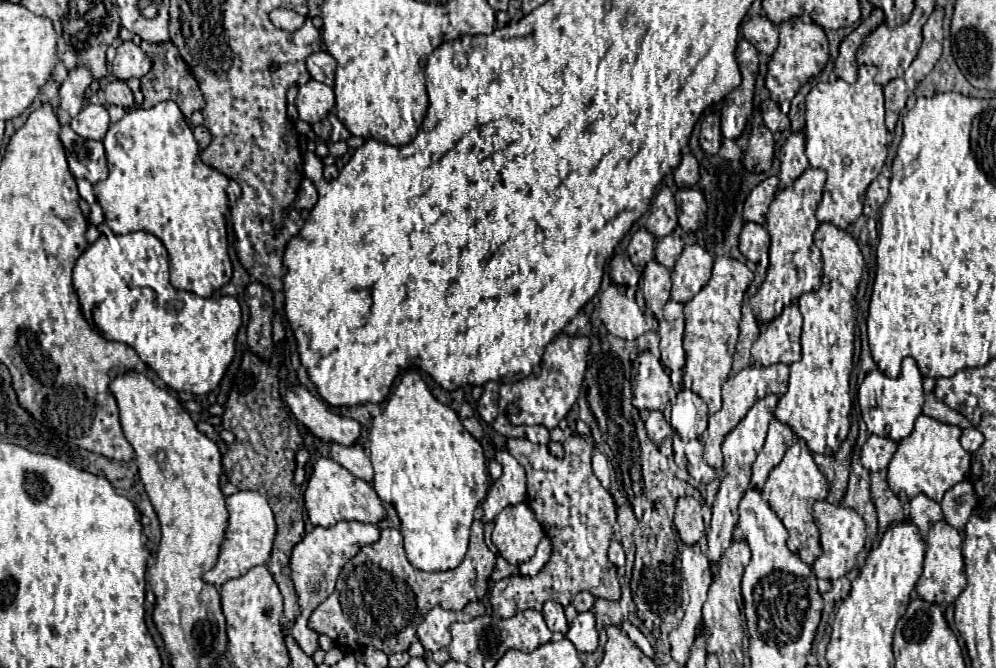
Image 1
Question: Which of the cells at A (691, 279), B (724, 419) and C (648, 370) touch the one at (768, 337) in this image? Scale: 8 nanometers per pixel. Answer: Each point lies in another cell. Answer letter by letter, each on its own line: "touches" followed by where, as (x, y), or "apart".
A: apart
B: touches (772, 364)
C: apart

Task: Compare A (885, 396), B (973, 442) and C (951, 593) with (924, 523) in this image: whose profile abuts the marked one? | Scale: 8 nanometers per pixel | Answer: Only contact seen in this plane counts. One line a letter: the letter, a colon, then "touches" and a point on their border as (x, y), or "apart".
A: apart
B: apart
C: touches (931, 526)

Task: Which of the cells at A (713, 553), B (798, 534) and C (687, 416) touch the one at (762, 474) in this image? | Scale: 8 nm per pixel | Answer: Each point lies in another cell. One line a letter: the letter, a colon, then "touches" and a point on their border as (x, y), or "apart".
A: touches (759, 451)
B: touches (778, 464)
C: apart

